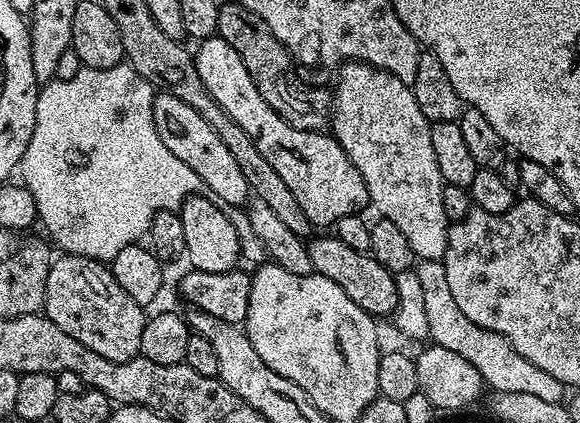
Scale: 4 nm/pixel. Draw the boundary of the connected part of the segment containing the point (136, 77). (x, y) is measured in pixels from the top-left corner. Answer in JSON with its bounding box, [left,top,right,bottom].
[18,62,201,261]

